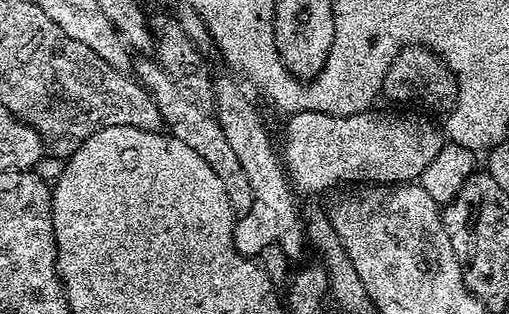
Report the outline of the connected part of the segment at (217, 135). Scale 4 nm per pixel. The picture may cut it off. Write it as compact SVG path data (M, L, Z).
M153 58L140 59L133 62L132 71L135 78L148 93L151 94L158 107L159 115L163 126L174 138L180 139L186 147L193 148L202 159L206 160L214 170L214 175L222 182L222 187L226 190L226 197L230 199L233 216L240 218L248 215L252 209L253 195L249 180L241 166L233 148L229 146L224 131L217 122L215 116L207 113L199 106L200 103L188 96L184 90L180 89L170 75L165 73L158 62Z

